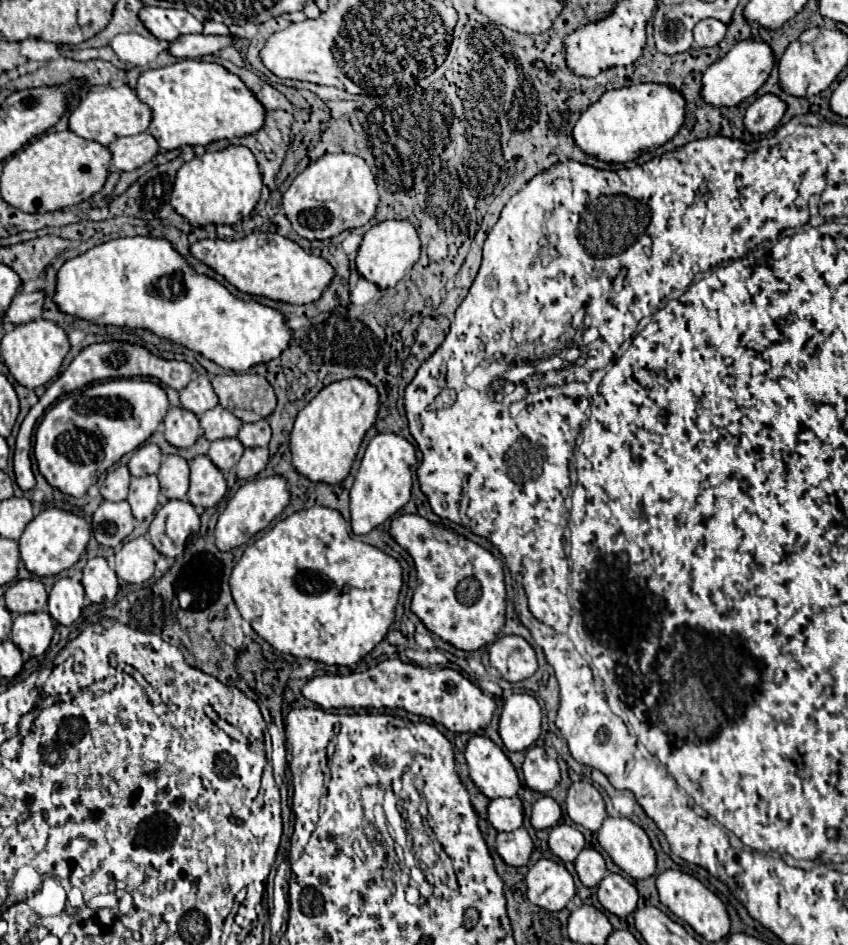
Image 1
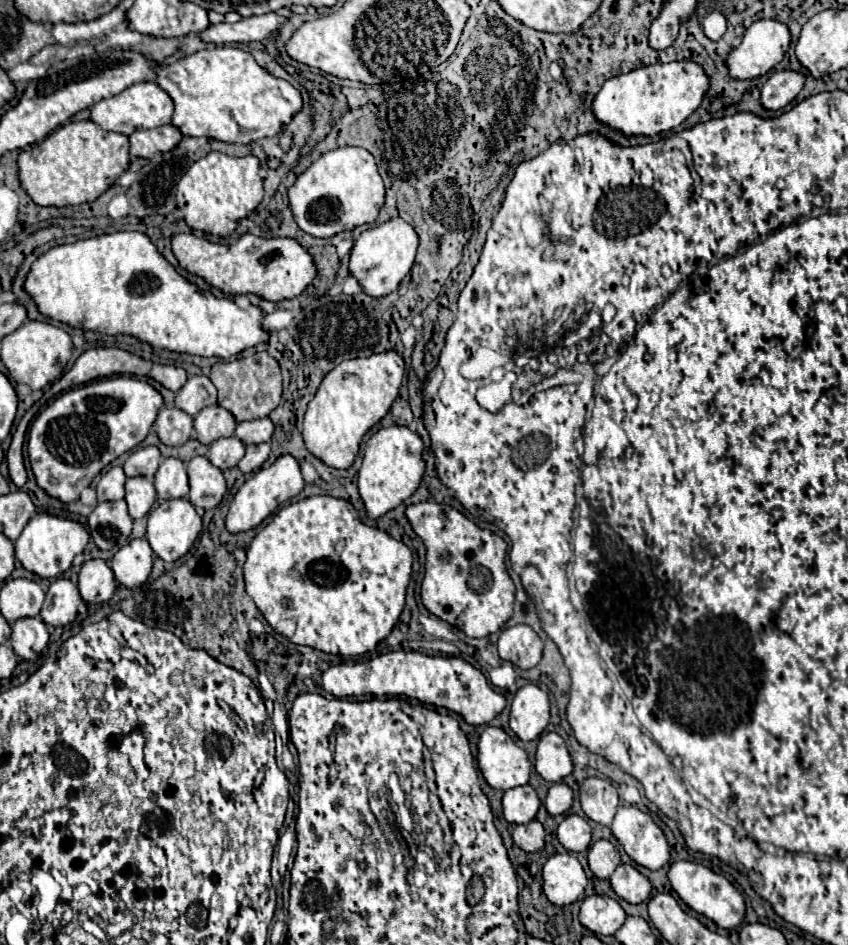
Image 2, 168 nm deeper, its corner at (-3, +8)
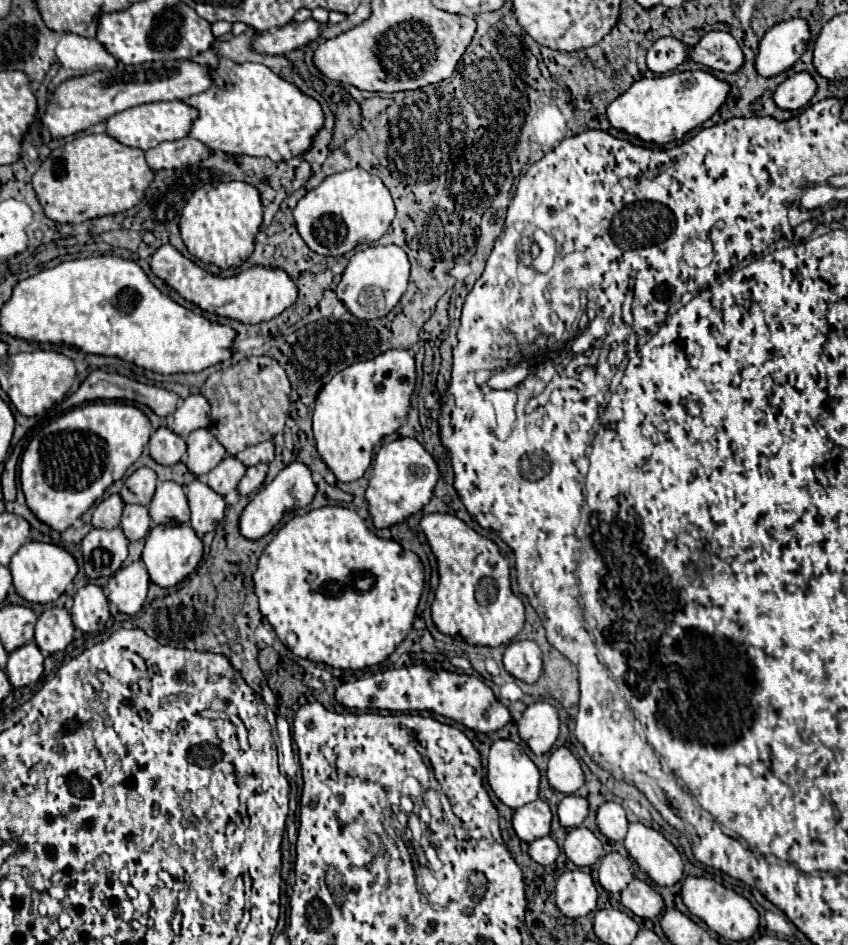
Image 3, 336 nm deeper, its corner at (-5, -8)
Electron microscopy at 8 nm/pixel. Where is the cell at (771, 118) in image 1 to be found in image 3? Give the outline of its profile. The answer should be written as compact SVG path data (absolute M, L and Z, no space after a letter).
M797 72L789 76L777 90L775 90L775 104L783 110L799 110L803 108L813 94L817 92L817 82L807 72Z

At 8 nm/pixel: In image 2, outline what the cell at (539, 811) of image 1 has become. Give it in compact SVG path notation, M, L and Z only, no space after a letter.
M559 782L559 784L553 784L547 792L547 798L545 798L545 808L551 816L557 816L557 814L565 814L573 804L573 792L567 784Z

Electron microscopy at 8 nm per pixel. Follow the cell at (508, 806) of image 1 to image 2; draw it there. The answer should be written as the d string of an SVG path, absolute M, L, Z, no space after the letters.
M527 786L511 788L503 794L503 816L511 824L527 824L535 818L541 802L535 790Z

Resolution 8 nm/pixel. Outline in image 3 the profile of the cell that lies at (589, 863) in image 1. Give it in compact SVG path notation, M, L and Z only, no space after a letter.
M611 852L603 856L599 866L599 882L607 892L619 894L633 878L635 876L629 858L621 856L619 852Z

